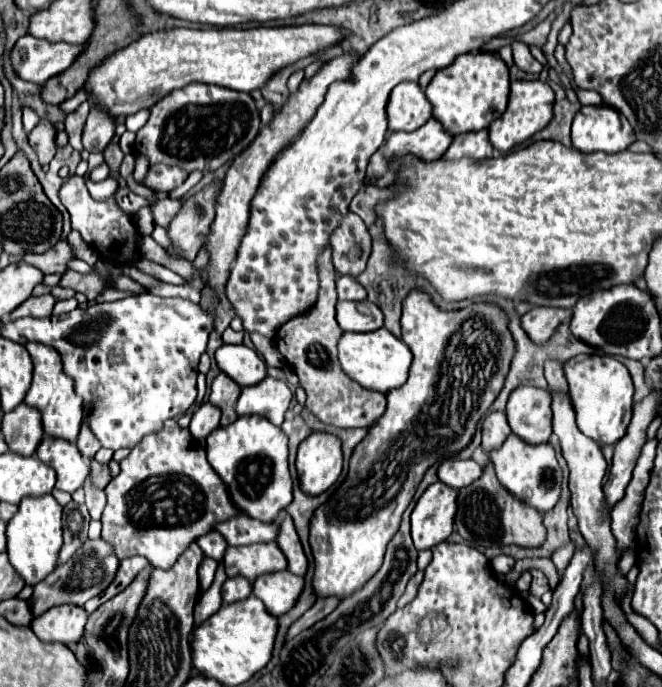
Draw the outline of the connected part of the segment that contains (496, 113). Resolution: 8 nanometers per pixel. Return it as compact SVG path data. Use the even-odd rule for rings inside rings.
M468 52L462 54L454 64L436 72L426 88L426 98L432 104L434 118L450 134L462 134L472 130L488 128L490 122L500 118L508 104L510 74L506 62L496 52Z

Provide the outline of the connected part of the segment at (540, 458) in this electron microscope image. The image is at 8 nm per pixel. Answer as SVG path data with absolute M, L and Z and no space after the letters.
M510 434L506 442L490 452L490 460L496 468L496 476L504 488L508 488L512 494L516 494L526 504L534 506L538 512L548 512L554 508L560 496L560 482L562 482L562 470L556 462L554 448L550 444L538 444L532 446L518 438L516 434Z

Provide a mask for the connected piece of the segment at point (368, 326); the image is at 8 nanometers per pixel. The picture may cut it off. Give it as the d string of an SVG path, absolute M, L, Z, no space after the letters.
M370 300L338 302L336 320L346 332L372 332L382 328L382 312Z

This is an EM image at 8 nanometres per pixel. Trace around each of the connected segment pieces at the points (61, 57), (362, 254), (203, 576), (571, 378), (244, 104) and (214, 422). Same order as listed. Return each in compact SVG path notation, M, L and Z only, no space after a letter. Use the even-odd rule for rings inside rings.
M22 36L10 52L10 62L22 80L44 84L46 78L66 70L80 52L82 46L70 46L64 42L50 44L32 36Z
M348 212L332 234L332 264L336 272L358 276L370 256L370 234L360 216Z
M205 557L202 561L198 570L200 588L202 591L208 590L208 588L212 585L217 567L218 562L211 558Z
M574 356L564 362L564 374L580 432L598 444L616 444L626 434L632 418L634 384L628 368L612 356Z
M188 84L172 90L150 108L150 118L136 134L136 150L148 158L150 166L168 164L186 170L218 170L238 156L258 134L260 114L248 92L236 92L208 84Z
M210 402L202 404L194 416L192 416L192 422L190 422L190 432L196 440L202 440L206 438L212 430L216 430L220 426L220 410L216 406L212 406Z

